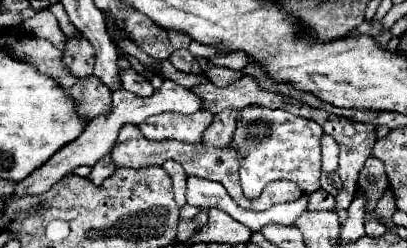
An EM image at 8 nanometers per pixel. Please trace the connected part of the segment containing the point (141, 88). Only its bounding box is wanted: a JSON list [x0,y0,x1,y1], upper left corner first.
[119,68,153,96]

